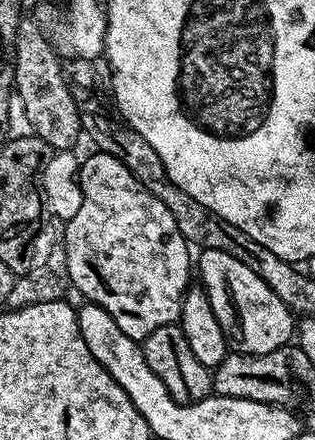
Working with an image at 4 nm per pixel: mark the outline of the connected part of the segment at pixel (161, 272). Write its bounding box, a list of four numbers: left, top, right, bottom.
[63,150,191,342]

